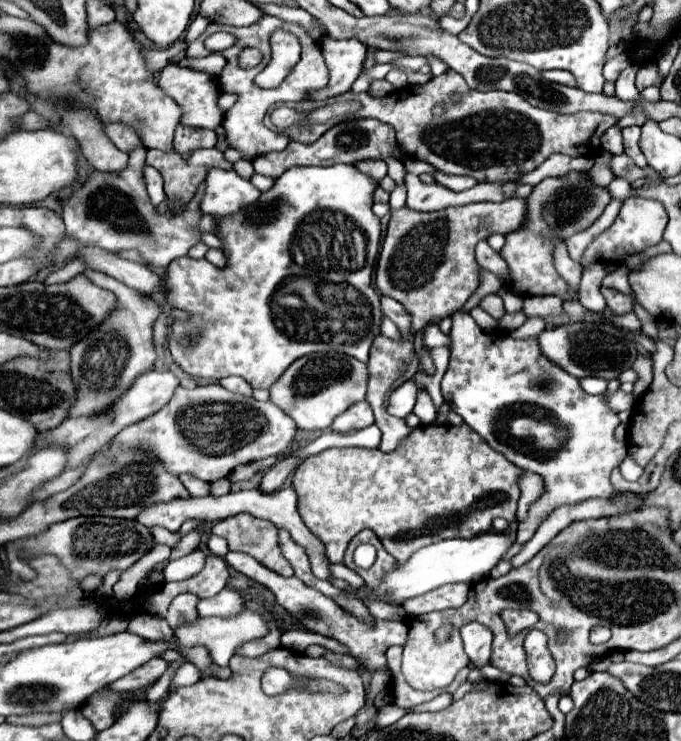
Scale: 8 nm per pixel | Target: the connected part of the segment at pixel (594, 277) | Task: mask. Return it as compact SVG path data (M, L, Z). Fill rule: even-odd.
M594 263L592 269L588 269L586 273L582 273L582 281L580 281L580 291L578 291L578 301L588 309L588 311L604 311L606 301L600 293L600 283L604 279L604 271L600 263Z

